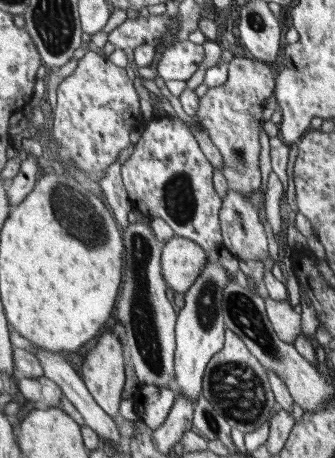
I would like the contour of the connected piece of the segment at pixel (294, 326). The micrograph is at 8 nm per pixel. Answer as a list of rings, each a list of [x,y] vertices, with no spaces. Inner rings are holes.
[[[273,298],[264,299],[266,312],[277,335],[288,344],[294,344],[302,334],[302,316],[296,313],[288,300],[278,302]]]

